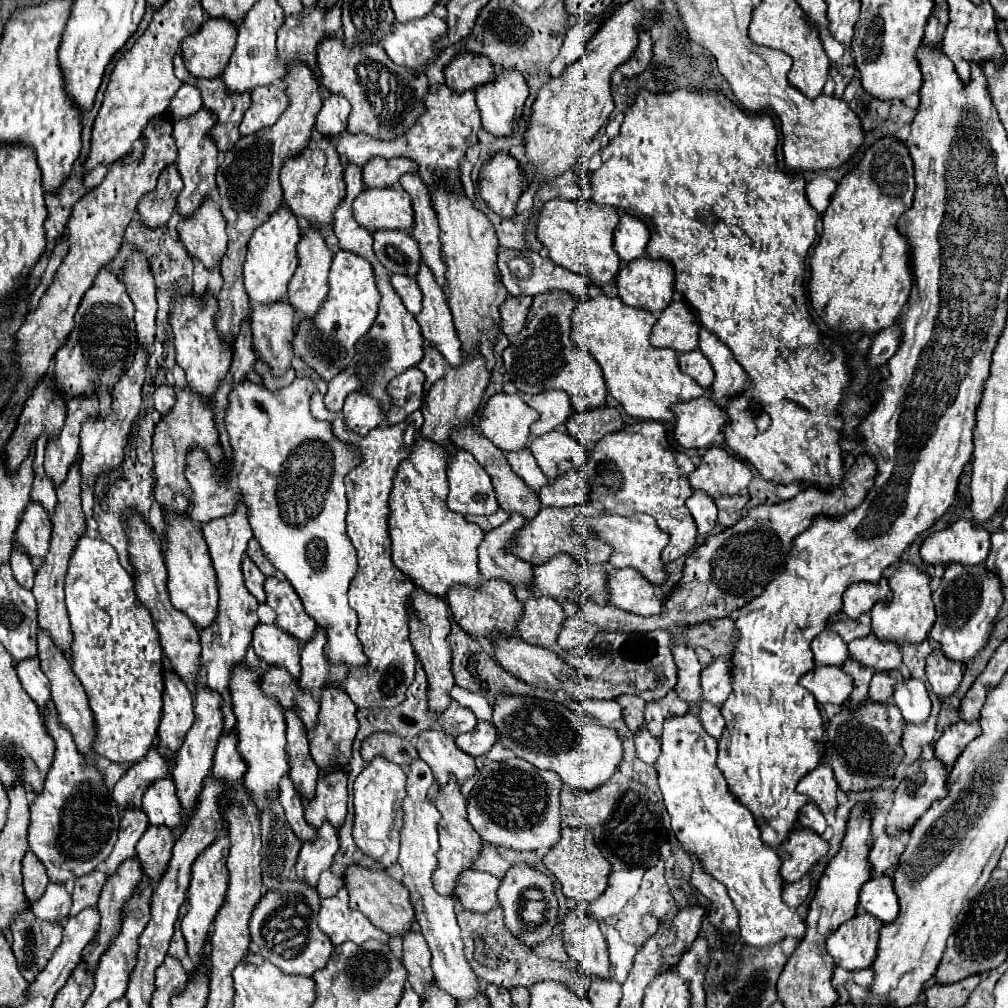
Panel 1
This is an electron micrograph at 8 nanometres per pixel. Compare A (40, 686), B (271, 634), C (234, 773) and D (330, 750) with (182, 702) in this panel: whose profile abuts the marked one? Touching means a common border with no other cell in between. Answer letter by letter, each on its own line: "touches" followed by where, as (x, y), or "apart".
A: apart
B: apart
C: apart
D: apart

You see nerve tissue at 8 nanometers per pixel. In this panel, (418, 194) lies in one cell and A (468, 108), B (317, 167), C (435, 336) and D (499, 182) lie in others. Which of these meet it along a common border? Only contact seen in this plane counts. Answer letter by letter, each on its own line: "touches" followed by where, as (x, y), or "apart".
A: touches (422, 180)
B: apart
C: touches (433, 275)
D: apart

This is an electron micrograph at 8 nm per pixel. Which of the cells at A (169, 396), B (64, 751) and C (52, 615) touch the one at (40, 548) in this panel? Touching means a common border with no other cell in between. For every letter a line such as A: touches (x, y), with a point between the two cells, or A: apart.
A: apart
B: apart
C: touches (49, 540)

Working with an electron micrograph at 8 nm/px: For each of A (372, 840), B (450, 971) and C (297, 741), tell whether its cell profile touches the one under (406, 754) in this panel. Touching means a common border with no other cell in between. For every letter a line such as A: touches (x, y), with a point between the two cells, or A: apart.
A: touches (386, 759)
B: touches (410, 762)
C: apart

